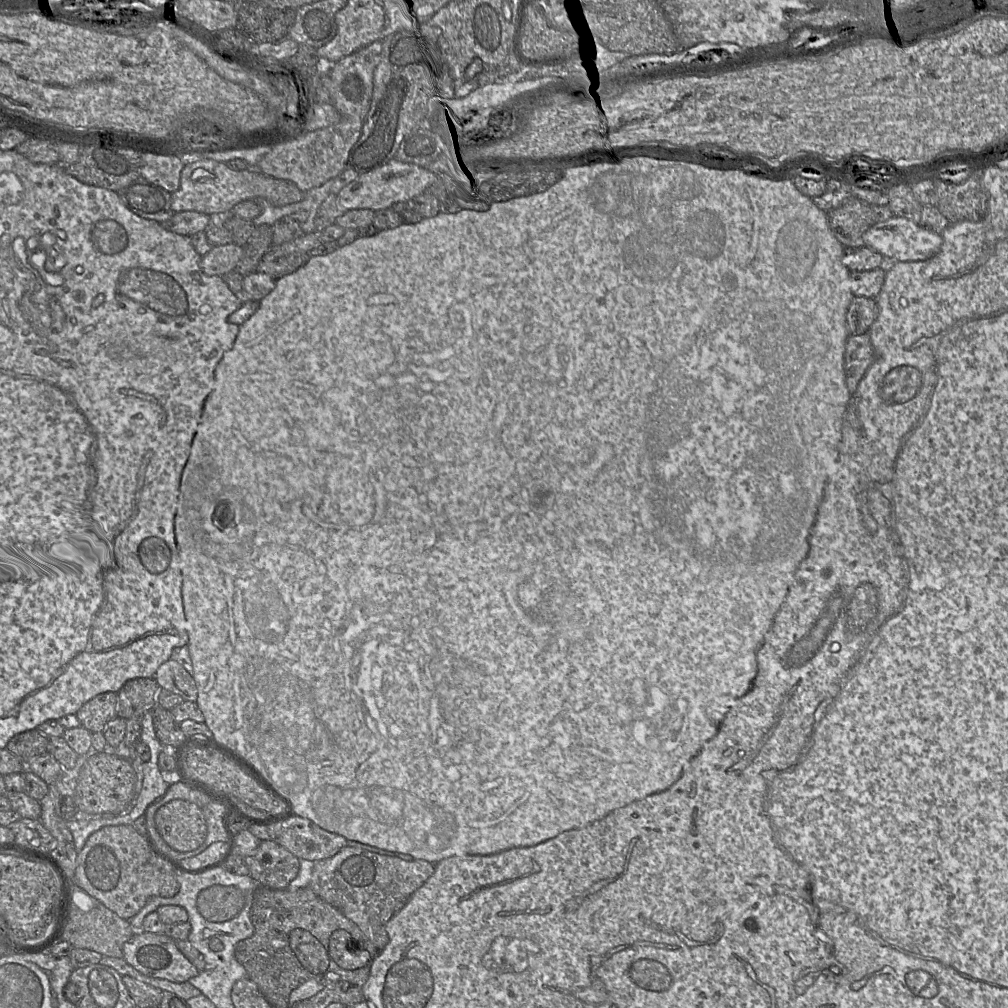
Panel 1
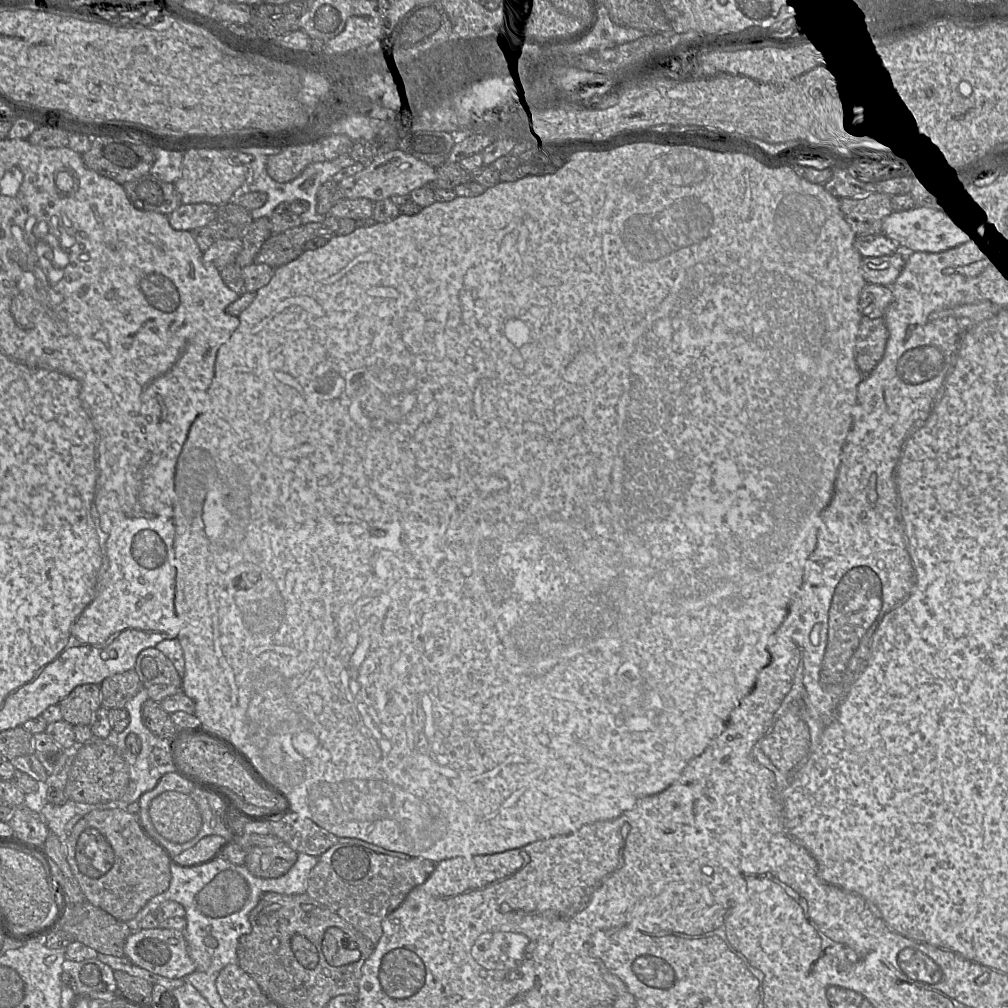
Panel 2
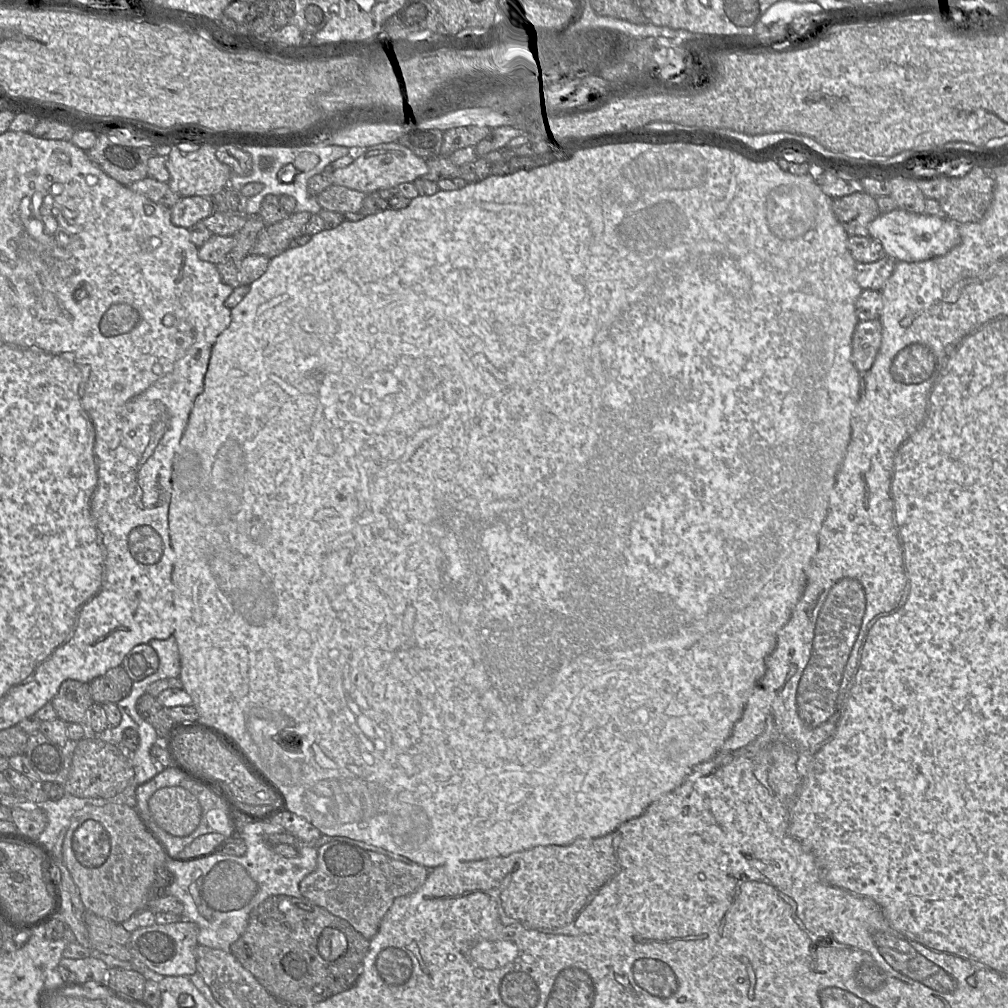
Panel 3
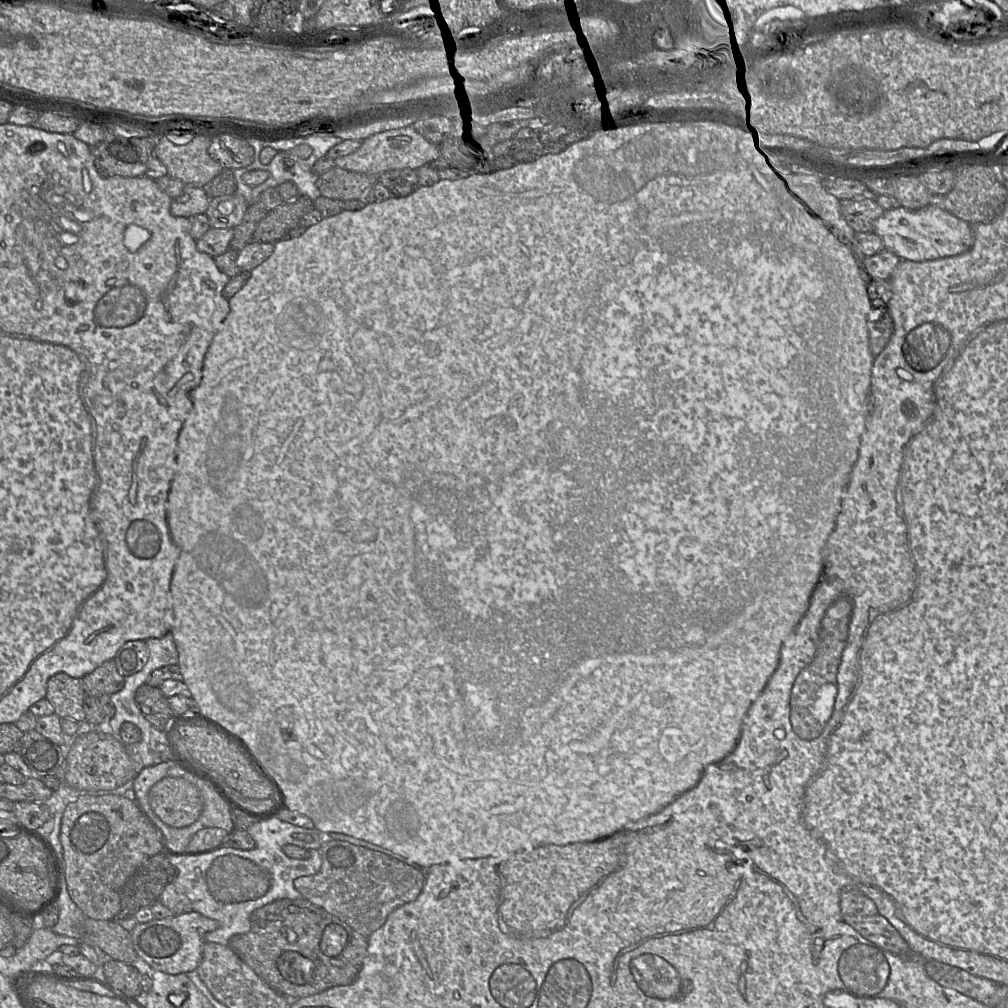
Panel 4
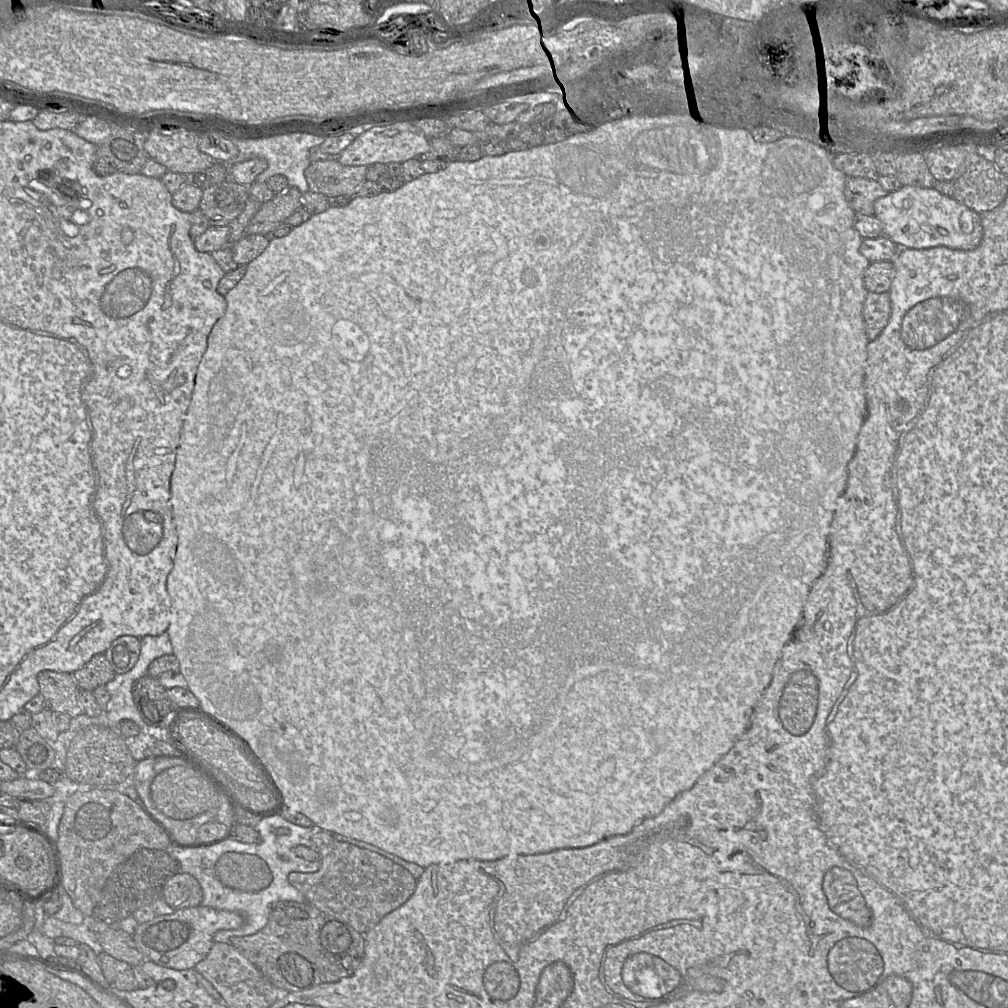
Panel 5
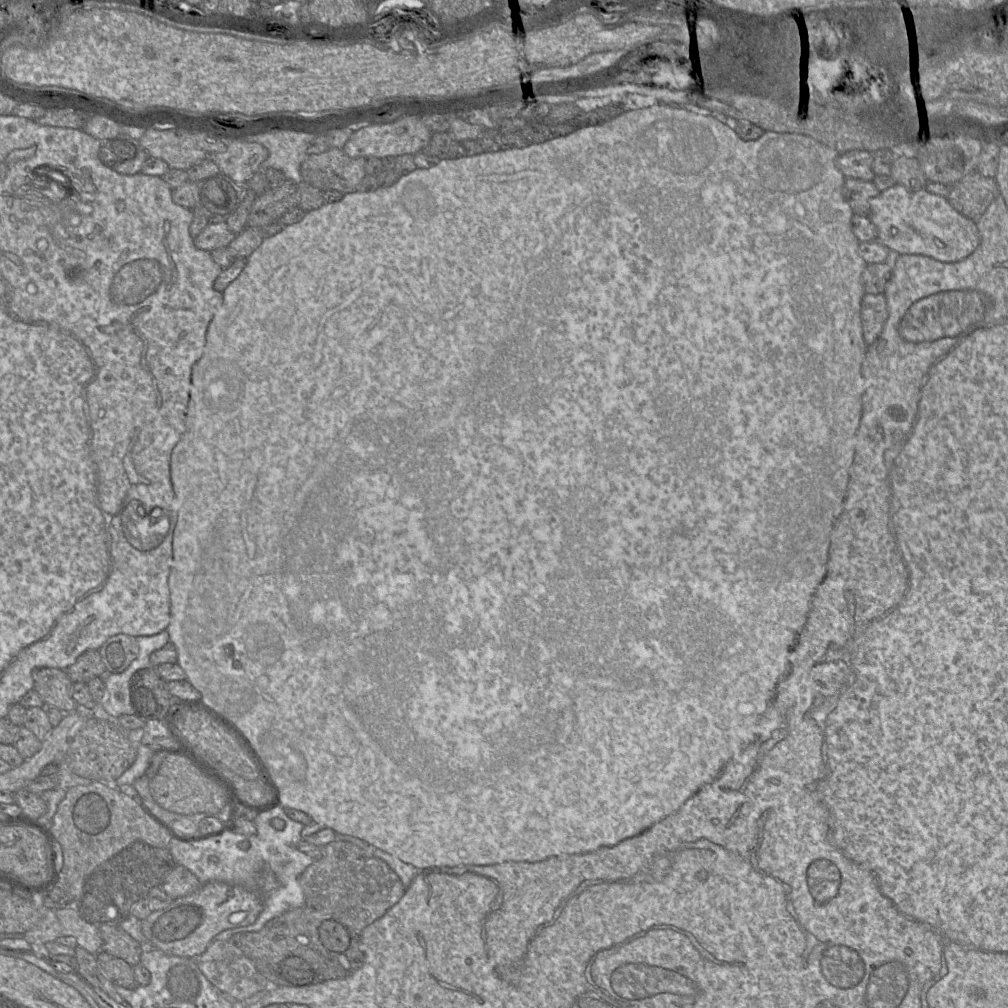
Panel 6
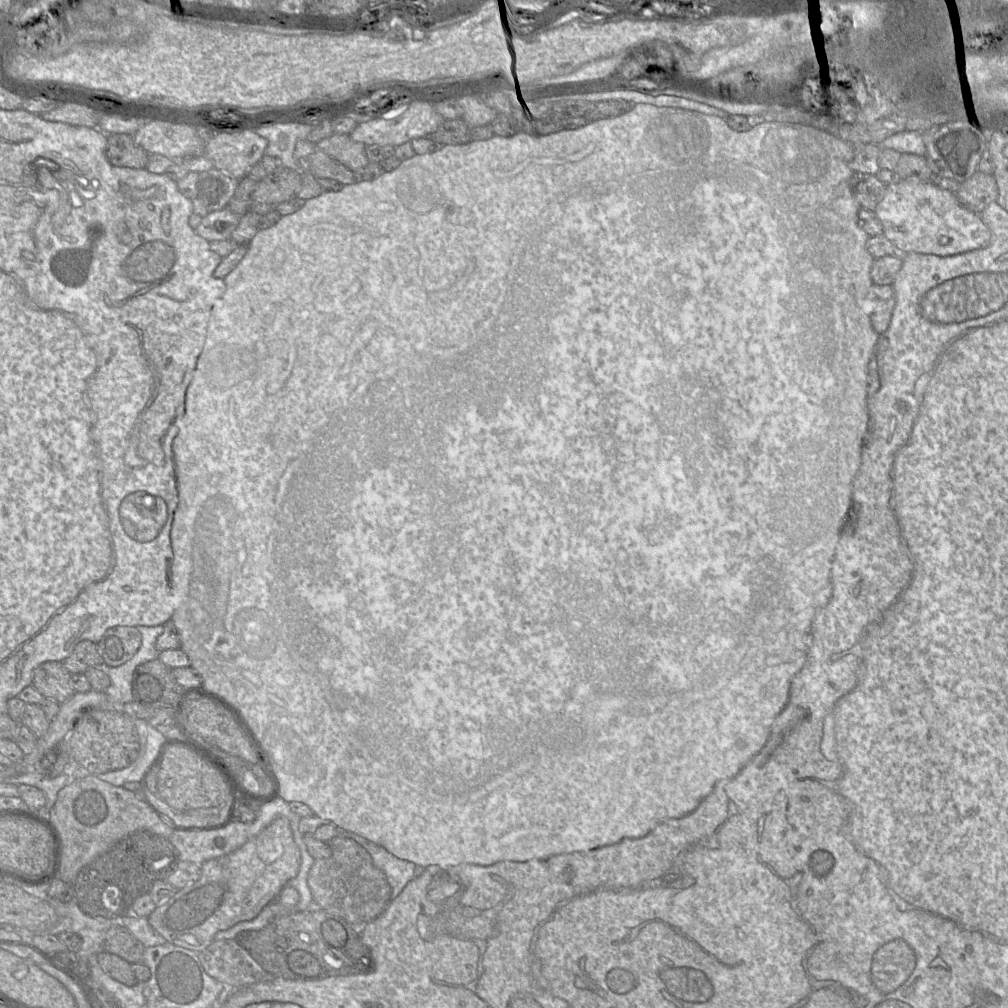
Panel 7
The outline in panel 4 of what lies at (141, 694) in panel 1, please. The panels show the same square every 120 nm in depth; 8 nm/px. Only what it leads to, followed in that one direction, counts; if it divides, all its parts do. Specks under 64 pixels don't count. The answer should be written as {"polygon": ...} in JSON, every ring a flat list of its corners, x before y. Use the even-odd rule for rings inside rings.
{"polygon":[[109,660,82,678,82,684,87,696,112,695,123,689,125,677,119,672,114,660]]}

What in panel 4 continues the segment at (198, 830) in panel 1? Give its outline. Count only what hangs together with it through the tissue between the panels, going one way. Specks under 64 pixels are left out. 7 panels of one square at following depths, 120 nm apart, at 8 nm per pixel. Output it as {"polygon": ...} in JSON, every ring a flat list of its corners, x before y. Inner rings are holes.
{"polygon":[[165,777,158,781,150,790,149,802,154,813,174,828,190,826,203,811,200,792,183,778]]}

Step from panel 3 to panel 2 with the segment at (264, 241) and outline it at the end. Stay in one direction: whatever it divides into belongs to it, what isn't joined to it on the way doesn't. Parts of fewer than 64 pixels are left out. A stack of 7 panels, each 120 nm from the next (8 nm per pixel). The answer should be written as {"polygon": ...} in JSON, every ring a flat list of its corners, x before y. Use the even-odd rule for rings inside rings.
{"polygon":[[311,222,272,235,263,243,255,258,256,263,268,264,274,269,298,258,304,251,304,245,310,239,319,236,323,223]]}

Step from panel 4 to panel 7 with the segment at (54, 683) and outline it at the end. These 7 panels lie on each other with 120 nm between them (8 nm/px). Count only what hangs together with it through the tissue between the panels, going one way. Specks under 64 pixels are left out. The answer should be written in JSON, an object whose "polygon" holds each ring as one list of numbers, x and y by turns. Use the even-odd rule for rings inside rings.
{"polygon":[[47,661,35,669,32,685,45,698,64,703,75,694,71,675,63,662]]}

